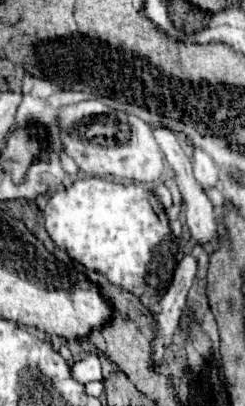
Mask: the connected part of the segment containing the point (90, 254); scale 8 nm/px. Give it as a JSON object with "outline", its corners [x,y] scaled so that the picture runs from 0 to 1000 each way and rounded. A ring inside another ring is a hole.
{"outline":[[[420,436],[322,441],[282,466],[224,475],[184,505],[184,564],[224,603],[265,618],[298,643],[429,677],[461,702],[486,702],[518,717],[584,697],[624,608],[698,574],[673,515],[649,495],[624,490],[616,470],[592,456],[518,456]]]}

